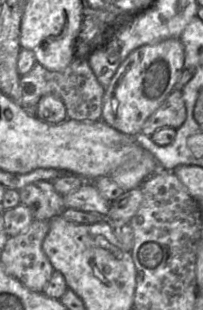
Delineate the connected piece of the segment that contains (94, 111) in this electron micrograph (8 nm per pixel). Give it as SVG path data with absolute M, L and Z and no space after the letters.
M74 57L71 63L62 71L49 71L36 63L24 76L20 77L21 107L28 113L35 115L40 98L53 94L63 102L67 117L79 122L96 122L101 119L104 88L94 76L85 58Z

